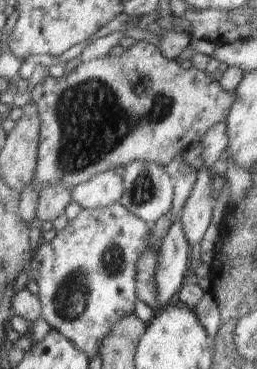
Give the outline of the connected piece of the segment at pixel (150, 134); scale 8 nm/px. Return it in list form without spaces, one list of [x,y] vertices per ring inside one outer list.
[[[138,40],[138,42],[129,49],[126,48],[124,53],[120,57],[111,56],[110,54],[100,57],[98,59],[92,59],[87,63],[80,63],[76,68],[68,74],[64,74],[62,77],[55,78],[51,75],[46,75],[46,79],[42,83],[38,83],[31,90],[30,101],[36,104],[38,109],[38,117],[40,117],[40,137],[38,139],[38,163],[36,163],[36,169],[34,169],[33,183],[30,188],[25,188],[25,191],[21,192],[19,200],[18,214],[20,218],[28,225],[35,225],[37,223],[37,198],[39,190],[48,184],[64,184],[68,188],[73,189],[80,183],[88,182],[94,178],[94,175],[102,173],[106,170],[113,170],[115,166],[128,165],[128,163],[134,163],[134,161],[148,161],[148,163],[158,163],[162,167],[166,167],[176,155],[182,154],[184,151],[196,143],[196,141],[202,141],[202,137],[206,135],[213,125],[216,123],[224,123],[228,117],[230,108],[236,99],[236,91],[232,93],[224,91],[220,87],[219,81],[212,78],[210,73],[206,71],[200,71],[196,67],[190,67],[185,69],[174,59],[166,59],[166,56],[162,55],[162,51],[157,46],[152,45],[144,40]]]

